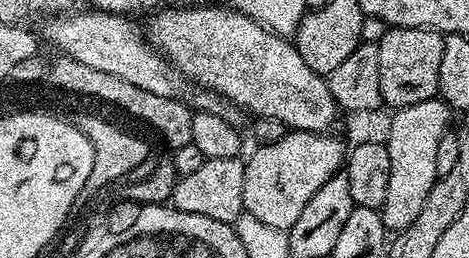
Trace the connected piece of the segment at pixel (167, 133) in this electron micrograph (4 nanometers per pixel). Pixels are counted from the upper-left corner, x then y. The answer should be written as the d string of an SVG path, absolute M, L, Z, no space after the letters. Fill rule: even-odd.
M65 56L58 58L54 64L52 62L49 65L47 71L47 79L53 87L72 94L96 98L124 110L132 117L156 128L163 140L170 146L169 149L173 151L192 142L191 116L193 111L187 103L186 105L182 104L181 99L158 96L154 92L147 92L144 88L139 88L136 84L131 84L121 79L120 76L97 71L86 64L80 64L78 61Z

